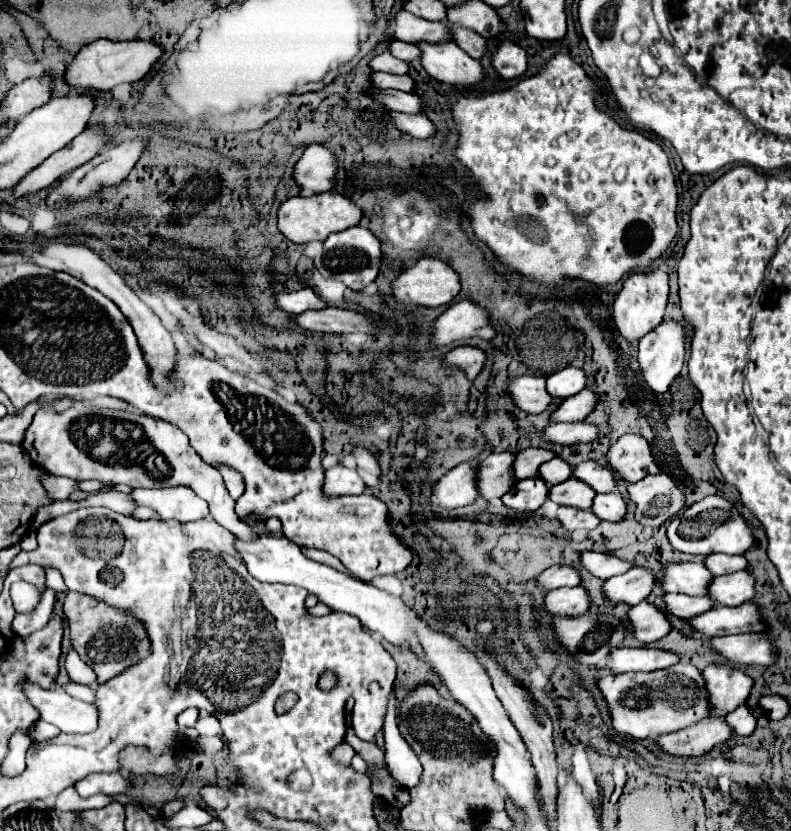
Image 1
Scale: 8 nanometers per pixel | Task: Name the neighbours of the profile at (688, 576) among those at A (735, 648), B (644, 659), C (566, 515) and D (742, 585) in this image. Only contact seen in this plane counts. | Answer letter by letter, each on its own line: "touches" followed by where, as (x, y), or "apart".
A: apart
B: apart
C: apart
D: touches (708, 585)

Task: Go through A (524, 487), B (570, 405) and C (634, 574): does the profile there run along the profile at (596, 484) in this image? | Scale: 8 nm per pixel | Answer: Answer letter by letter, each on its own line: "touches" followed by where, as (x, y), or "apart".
A: apart
B: apart
C: apart

